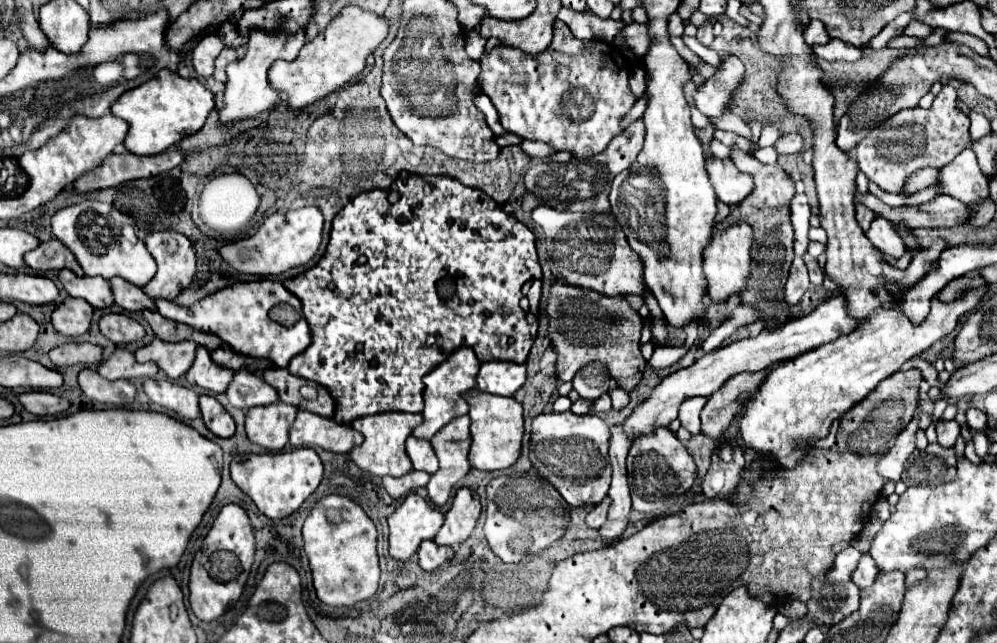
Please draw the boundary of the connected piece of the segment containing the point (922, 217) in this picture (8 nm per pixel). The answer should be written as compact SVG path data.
M855 191L855 201L863 203L881 217L887 217L895 225L917 229L917 227L955 227L963 225L969 219L969 209L949 195L939 195L917 207L889 207L873 193Z

